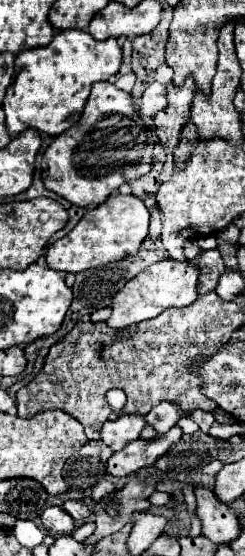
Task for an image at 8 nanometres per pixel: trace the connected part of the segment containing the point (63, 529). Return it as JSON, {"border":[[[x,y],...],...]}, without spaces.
{"border":[[[58,505],[46,507],[40,515],[40,521],[50,535],[66,535],[72,533],[76,527],[76,521]]]}

